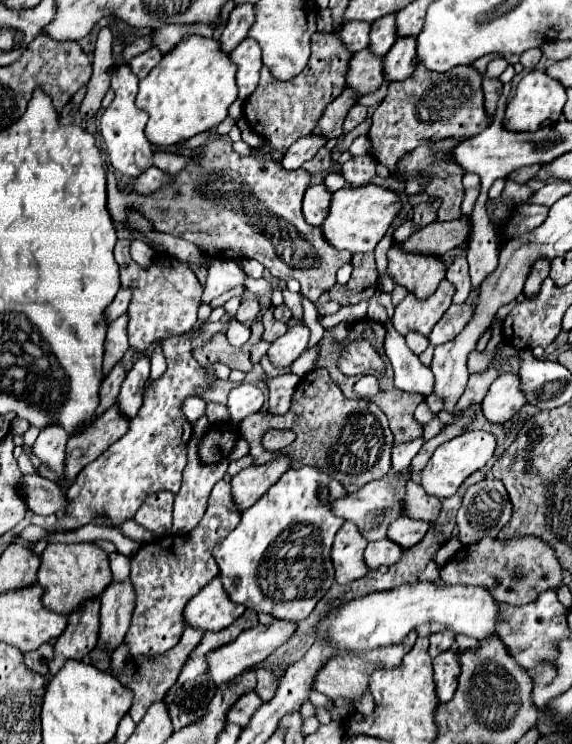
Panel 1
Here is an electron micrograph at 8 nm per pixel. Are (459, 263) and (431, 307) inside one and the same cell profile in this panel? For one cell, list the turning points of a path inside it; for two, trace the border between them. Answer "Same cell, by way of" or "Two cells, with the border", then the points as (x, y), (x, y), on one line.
Two cells, with the border (445, 278), (448, 279), (448, 281), (451, 281), (456, 288), (456, 292), (453, 296), (452, 303)

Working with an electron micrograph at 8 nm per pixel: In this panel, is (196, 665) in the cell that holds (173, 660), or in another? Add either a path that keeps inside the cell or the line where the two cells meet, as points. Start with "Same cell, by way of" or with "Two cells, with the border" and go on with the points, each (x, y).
Two cells, with the border (165, 699), (169, 689), (175, 686), (176, 680), (183, 670), (189, 655), (197, 648), (206, 632)

